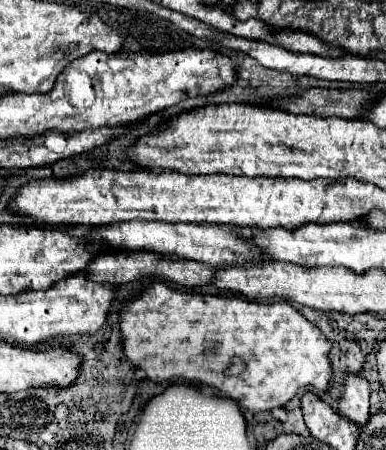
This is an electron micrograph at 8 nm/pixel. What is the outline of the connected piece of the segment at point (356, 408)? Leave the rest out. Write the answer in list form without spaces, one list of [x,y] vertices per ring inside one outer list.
[[[347,375],[347,385],[339,401],[339,415],[363,427],[369,421],[369,383],[359,375]]]

